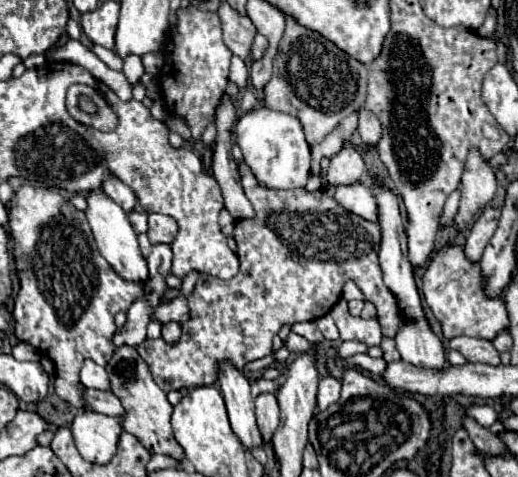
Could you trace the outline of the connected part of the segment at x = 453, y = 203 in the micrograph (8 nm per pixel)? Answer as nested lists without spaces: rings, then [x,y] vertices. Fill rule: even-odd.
[[[461,185],[449,195],[447,198],[443,213],[440,218],[440,223],[442,225],[448,225],[454,218],[457,209],[459,207],[460,195],[461,195]]]

